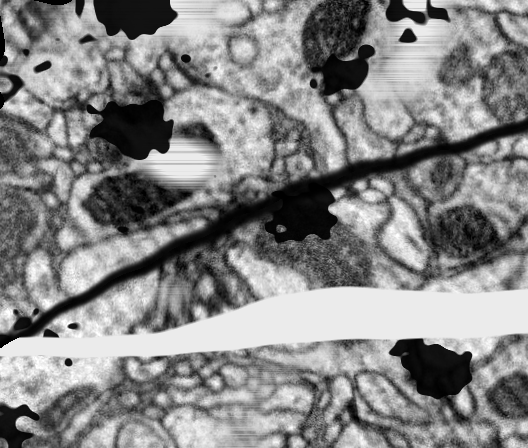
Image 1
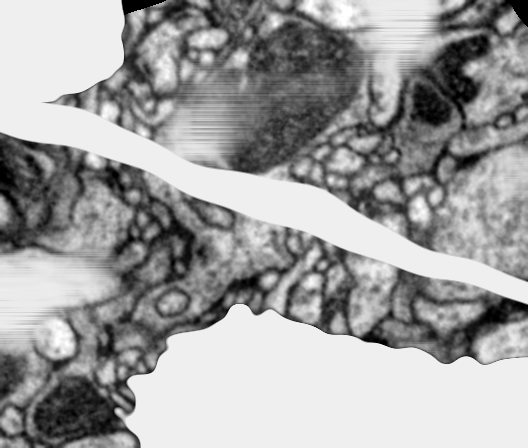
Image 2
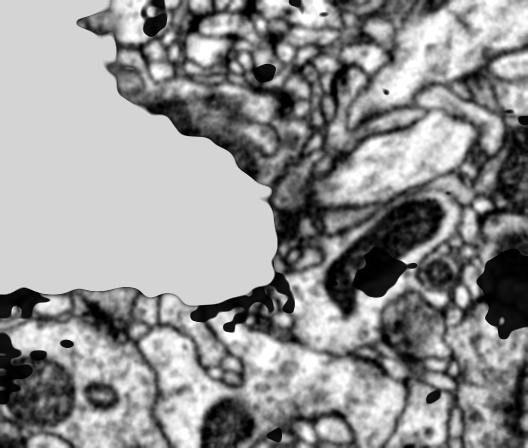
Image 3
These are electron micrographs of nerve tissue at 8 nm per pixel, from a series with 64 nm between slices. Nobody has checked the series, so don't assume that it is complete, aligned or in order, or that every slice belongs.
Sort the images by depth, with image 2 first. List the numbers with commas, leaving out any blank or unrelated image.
2, 3, 1

